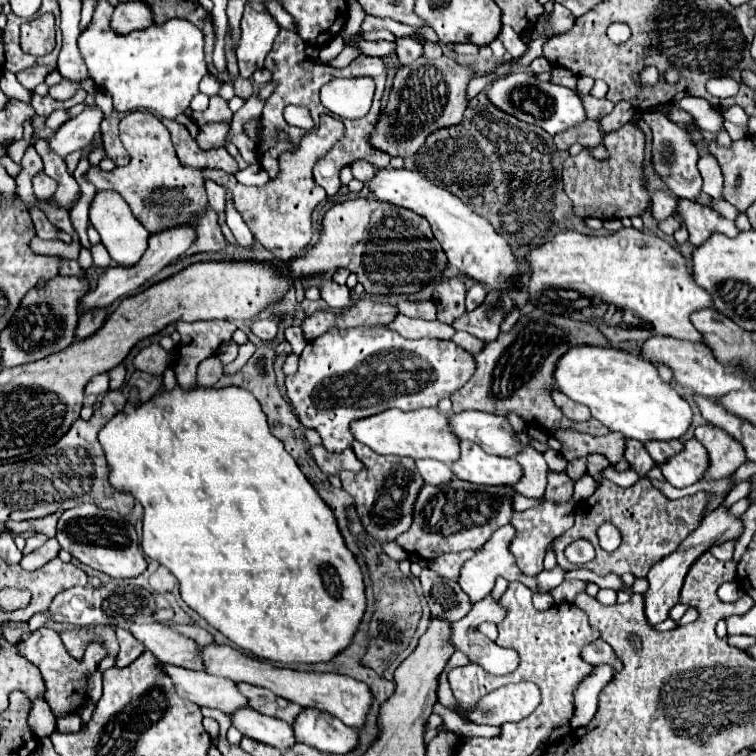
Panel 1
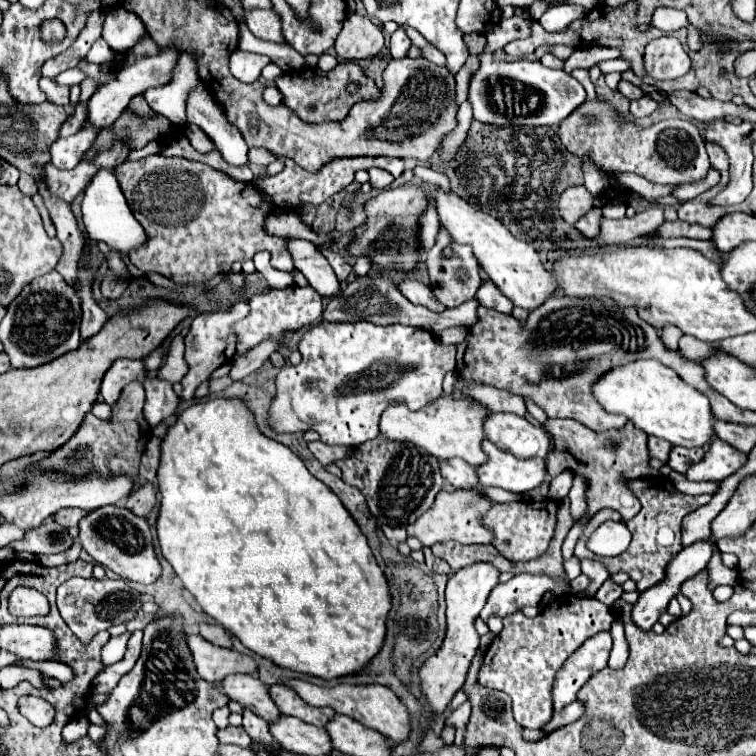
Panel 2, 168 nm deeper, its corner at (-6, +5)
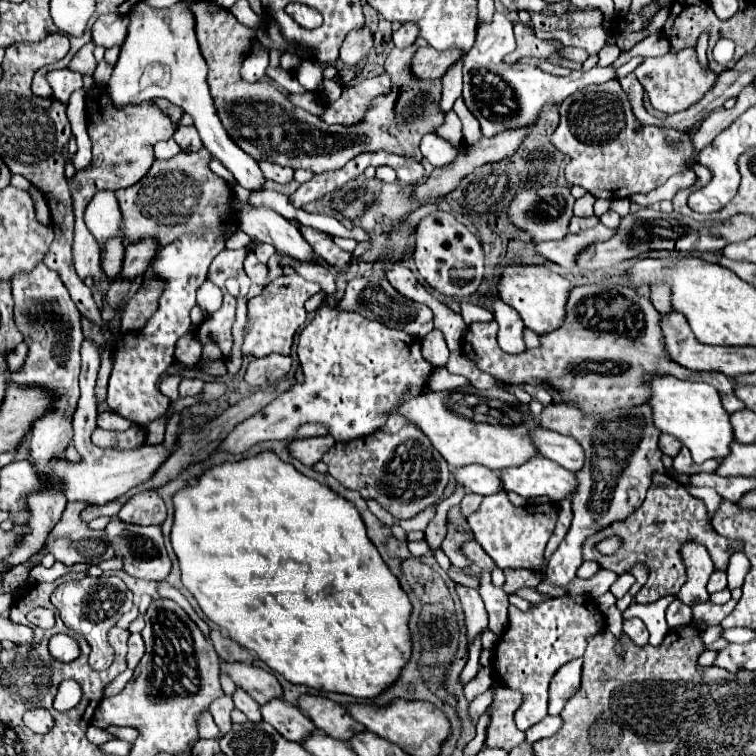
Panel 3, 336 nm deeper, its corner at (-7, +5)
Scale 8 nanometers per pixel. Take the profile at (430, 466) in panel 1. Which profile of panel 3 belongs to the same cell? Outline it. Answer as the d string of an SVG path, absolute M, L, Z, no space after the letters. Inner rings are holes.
M483 465L459 467L453 471L453 475L459 485L463 485L465 489L469 489L477 495L489 495L489 493L497 493L503 489L501 479L497 479L497 473Z

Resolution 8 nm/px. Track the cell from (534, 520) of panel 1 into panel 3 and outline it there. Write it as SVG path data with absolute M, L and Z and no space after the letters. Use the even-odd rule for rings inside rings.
M499 491L495 495L485 495L479 509L473 515L469 515L467 521L473 529L475 541L497 563L499 569L535 569L535 571L541 571L545 543L549 541L549 537L555 529L557 509L553 503L515 507L507 499L507 493Z

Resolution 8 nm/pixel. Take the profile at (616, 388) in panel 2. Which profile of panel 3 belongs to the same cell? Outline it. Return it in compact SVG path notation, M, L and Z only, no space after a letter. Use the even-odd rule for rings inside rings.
M653 373L645 385L651 391L647 403L651 407L655 427L689 447L695 463L703 463L707 459L723 459L729 453L733 429L729 423L729 413L723 409L715 387L703 381L677 379L667 373Z

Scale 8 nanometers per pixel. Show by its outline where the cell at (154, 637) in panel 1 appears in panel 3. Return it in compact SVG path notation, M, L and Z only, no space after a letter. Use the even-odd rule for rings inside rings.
M221 661L219 671L227 673L233 679L233 683L247 691L259 705L267 703L273 697L281 697L281 685L277 677L271 671L261 669L253 663Z

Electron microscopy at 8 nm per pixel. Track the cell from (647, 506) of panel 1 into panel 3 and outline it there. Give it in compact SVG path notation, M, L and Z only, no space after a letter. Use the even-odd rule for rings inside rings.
M657 473L653 477L655 477L655 483L649 487L643 505L627 521L615 521L613 525L601 529L597 535L593 535L589 541L583 543L583 559L597 561L603 569L611 569L619 575L623 571L631 571L637 563L647 565L649 579L639 589L639 593L635 597L637 603L653 603L665 595L675 595L681 589L681 585L685 583L685 567L679 557L679 547L685 541L697 539L699 543L705 543L705 547L709 549L711 559L715 563L715 569L727 567L729 547L731 547L731 543L725 537L717 535L707 525L707 509L701 499L689 495L689 491L679 481L675 481L675 477L671 477L669 473ZM609 535L621 537L625 541L623 549L613 555L601 555L601 553L593 551L595 541L609 537Z

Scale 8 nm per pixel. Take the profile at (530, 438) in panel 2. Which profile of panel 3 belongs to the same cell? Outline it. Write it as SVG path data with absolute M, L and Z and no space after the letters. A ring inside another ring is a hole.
M533 427L529 429L529 439L537 447L537 453L559 463L561 467L567 467L569 471L579 471L583 463L583 451L577 443L573 443L571 437L565 437L561 433Z

